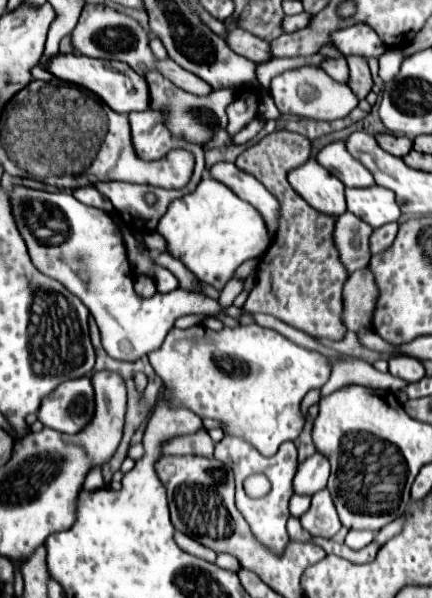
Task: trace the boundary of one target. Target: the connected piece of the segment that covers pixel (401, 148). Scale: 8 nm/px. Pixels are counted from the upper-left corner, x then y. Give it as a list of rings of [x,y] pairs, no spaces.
[[[377,133],[375,139],[379,141],[379,147],[395,157],[403,157],[413,149],[411,139],[407,137],[397,137],[397,135],[389,135],[389,133]]]

